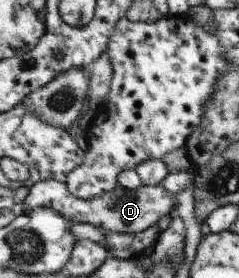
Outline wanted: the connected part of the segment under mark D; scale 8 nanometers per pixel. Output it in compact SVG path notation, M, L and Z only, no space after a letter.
M44 180L34 184L18 211L24 213L36 208L54 208L61 211L64 217L74 222L84 222L100 226L107 231L117 233L141 233L157 223L160 217L171 215L177 198L174 198L163 182L158 184L142 184L136 189L116 186L114 190L104 192L94 198L84 199L72 195L62 182Z

